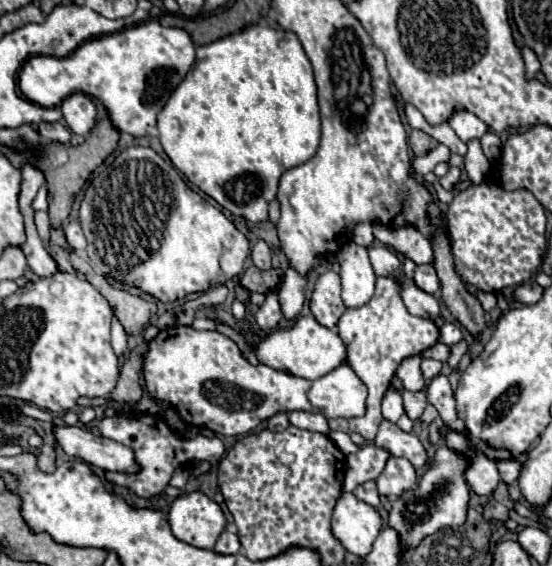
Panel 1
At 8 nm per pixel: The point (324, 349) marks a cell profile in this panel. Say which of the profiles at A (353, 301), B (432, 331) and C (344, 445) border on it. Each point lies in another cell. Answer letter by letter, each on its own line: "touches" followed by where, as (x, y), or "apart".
A: apart
B: touches (343, 342)
C: apart

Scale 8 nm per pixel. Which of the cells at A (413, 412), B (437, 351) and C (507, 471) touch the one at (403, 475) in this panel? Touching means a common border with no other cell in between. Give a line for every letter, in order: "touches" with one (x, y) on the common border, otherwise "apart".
A: apart
B: apart
C: apart

